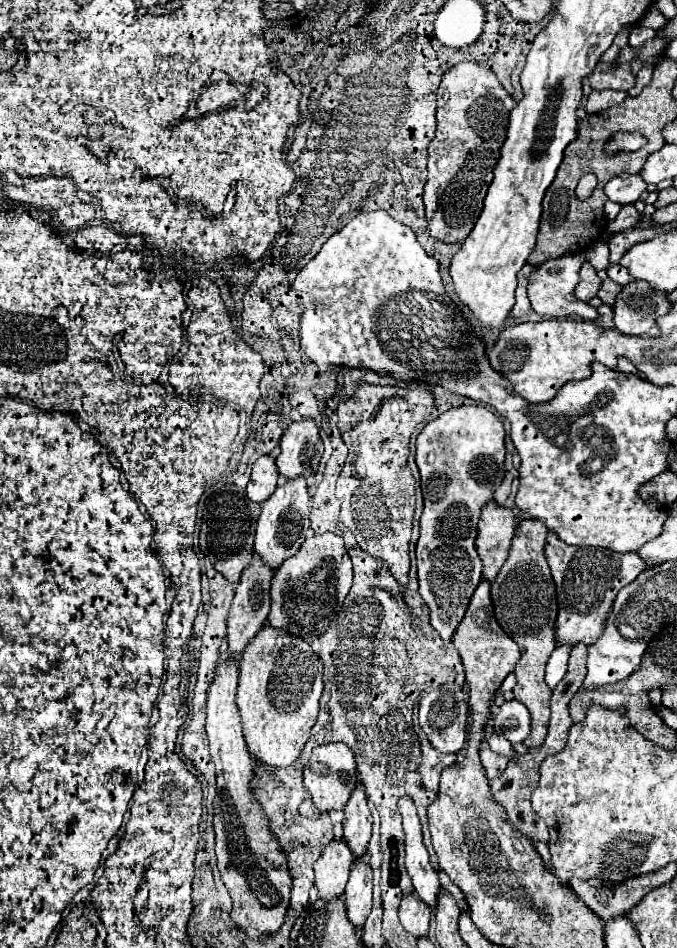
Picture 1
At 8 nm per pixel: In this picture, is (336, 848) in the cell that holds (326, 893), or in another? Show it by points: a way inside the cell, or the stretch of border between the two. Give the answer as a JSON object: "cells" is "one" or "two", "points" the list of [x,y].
{"cells":"one","points":[[330,870]]}

